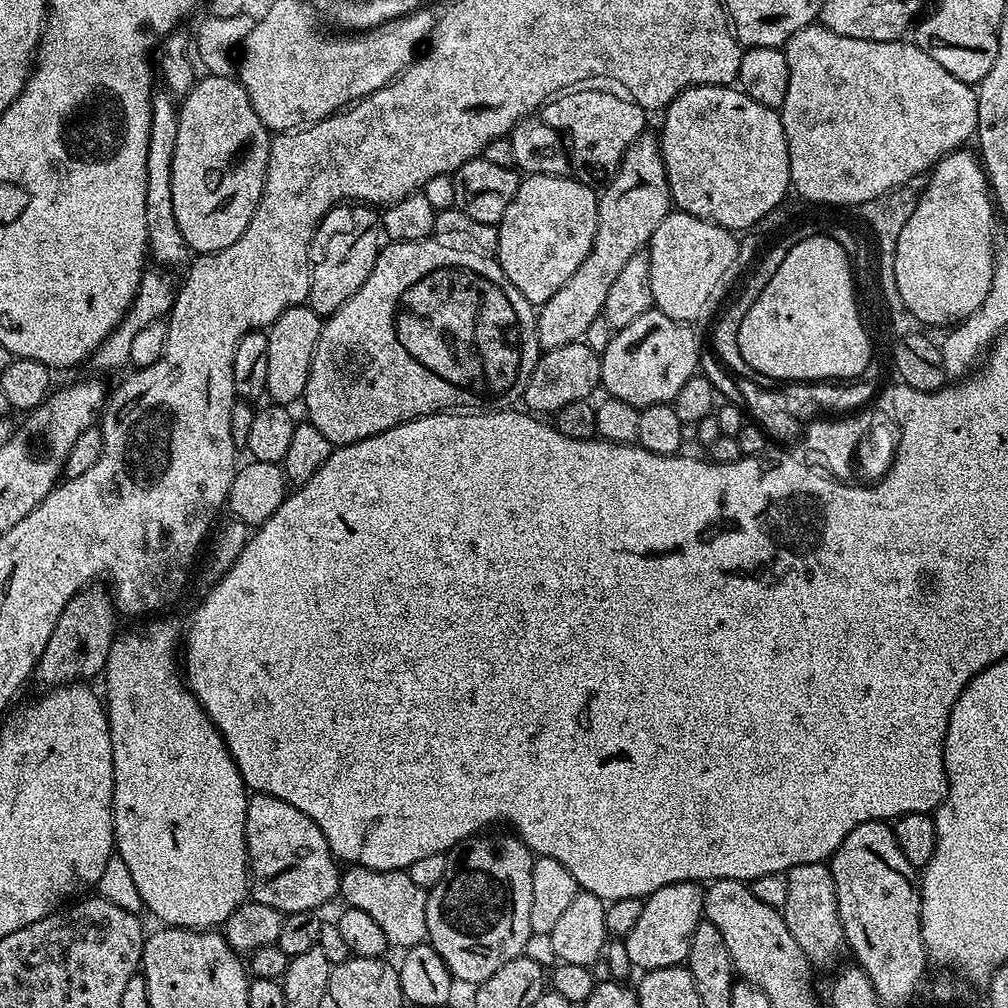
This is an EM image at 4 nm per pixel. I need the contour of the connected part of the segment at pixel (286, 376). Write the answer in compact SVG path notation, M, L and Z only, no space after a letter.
M307 303L288 308L267 329L268 345L266 346L266 393L273 404L292 406L299 401L306 390L306 382L310 378L310 362L314 358L314 350L318 346L318 338L322 327L322 318Z

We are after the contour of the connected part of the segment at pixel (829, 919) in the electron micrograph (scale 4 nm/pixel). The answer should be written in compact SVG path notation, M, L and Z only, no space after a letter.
M824 862L819 864L799 864L788 869L786 875L788 877L786 906L782 909L786 926L790 926L790 934L794 934L794 942L798 942L798 946L804 951L804 955L808 957L809 961L813 965L818 964L822 968L828 968L839 958L840 951L845 951L846 948L842 922L838 914L838 894L834 890L832 869Z

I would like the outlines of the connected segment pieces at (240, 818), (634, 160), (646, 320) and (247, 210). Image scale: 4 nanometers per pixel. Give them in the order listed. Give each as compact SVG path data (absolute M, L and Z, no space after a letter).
M156 620L145 626L141 632L124 632L117 635L110 646L110 654L104 663L102 681L106 697L106 711L110 726L110 746L114 766L114 786L112 787L112 835L115 851L126 862L126 867L138 886L140 903L149 908L160 919L159 923L174 928L195 928L197 930L219 929L234 914L238 905L245 903L250 892L250 873L248 871L248 847L246 846L246 810L248 809L249 789L242 774L214 722L206 714L196 696L189 691L185 679L178 671L178 649L182 644L182 632L168 620Z
M645 132L627 148L616 175L609 180L605 188L605 192L601 191L598 196L598 226L594 242L590 246L590 254L586 254L582 266L578 266L578 270L570 274L570 278L560 287L558 294L554 294L554 298L550 298L545 304L539 305L536 313L536 331L540 333L541 349L574 344L586 334L590 322L602 315L606 294L610 291L610 285L618 279L619 272L626 267L626 261L634 258L634 254L647 249L654 230L658 230L661 222L673 211L666 166L660 154L659 139L653 133L651 135L650 132Z
M658 311L642 314L642 318L634 318L630 326L617 328L612 333L609 345L604 352L599 353L600 358L600 383L603 391L609 397L621 399L630 403L636 409L649 408L655 404L669 404L676 399L678 390L690 382L692 376L697 375L700 367L702 347L696 341L696 332L691 323L683 320L675 320Z
M201 75L193 88L179 101L176 117L178 142L174 146L174 160L170 166L174 219L178 222L178 230L182 230L182 238L186 238L193 253L221 252L242 238L246 226L250 226L250 218L254 218L254 210L264 189L272 136L262 118L254 114L254 106L250 106L250 98L239 79L232 76Z

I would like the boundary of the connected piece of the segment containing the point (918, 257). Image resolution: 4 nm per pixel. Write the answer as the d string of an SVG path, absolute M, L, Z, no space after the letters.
M957 150L951 152L949 156L943 156L931 169L930 175L927 177L924 185L924 192L920 196L918 206L914 206L914 214L910 214L910 222L906 222L906 226L902 226L902 234L898 234L898 242L896 243L896 251L891 253L890 269L893 278L897 280L897 292L905 303L906 310L920 320L921 325L928 324L948 324L947 326L955 326L960 321L965 320L970 314L974 314L974 310L978 310L978 306L982 306L982 302L986 299L986 294L990 291L990 278L994 274L994 262L992 261L992 253L994 245L992 245L992 231L996 228L997 213L994 211L994 197L990 191L988 182L988 174L984 170L984 165L978 159L975 151Z

